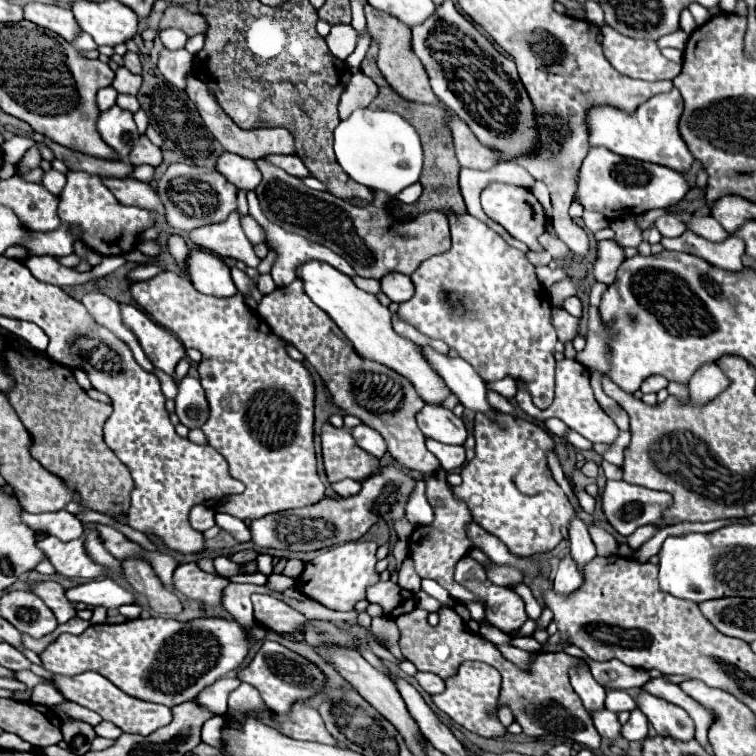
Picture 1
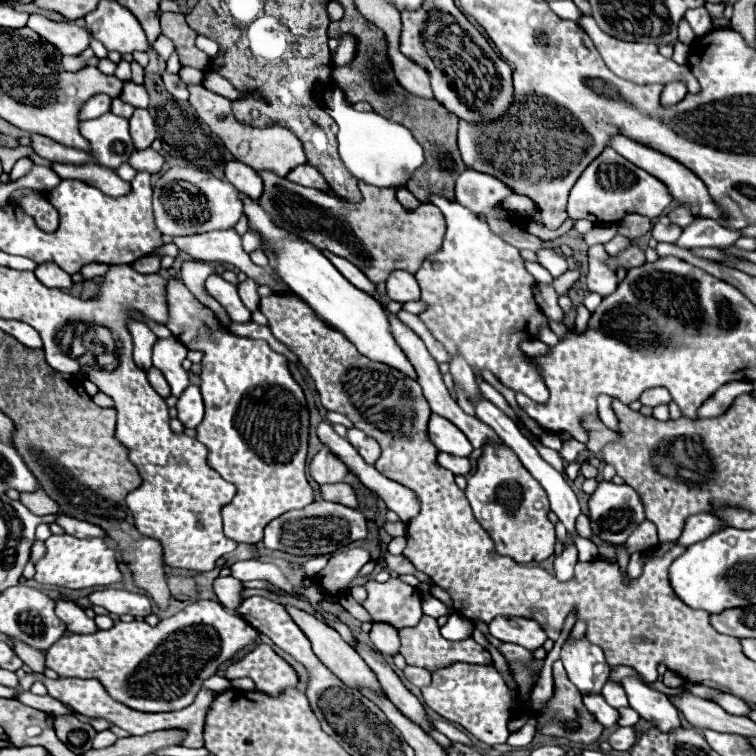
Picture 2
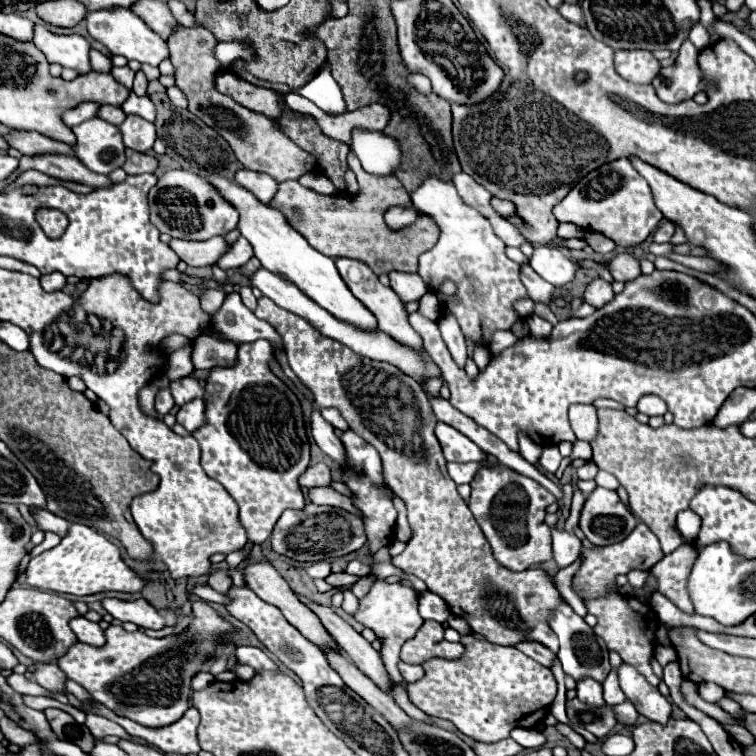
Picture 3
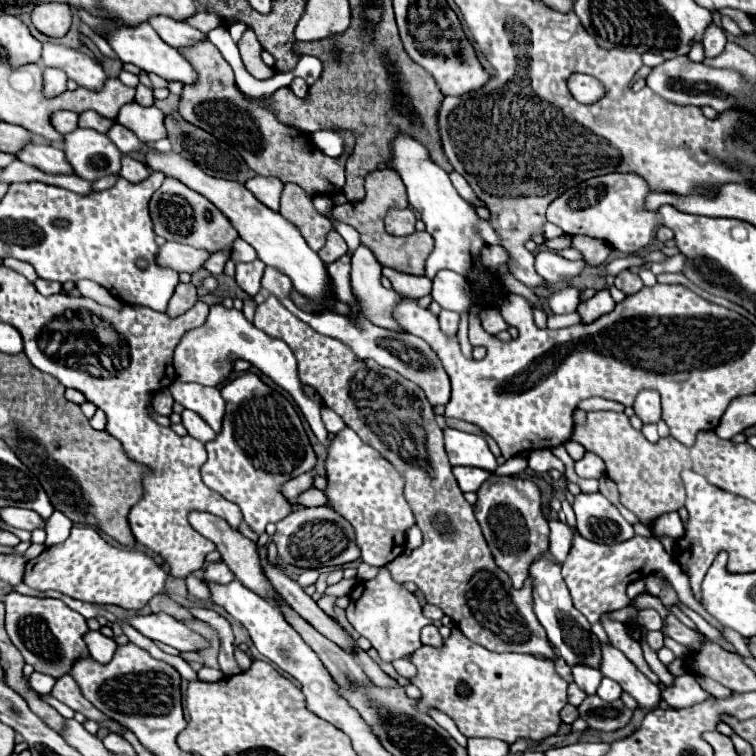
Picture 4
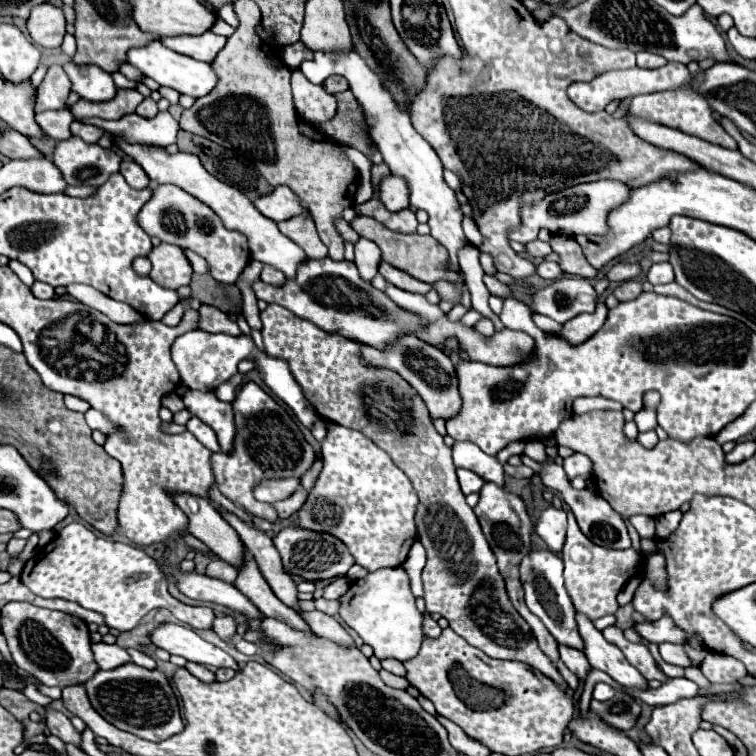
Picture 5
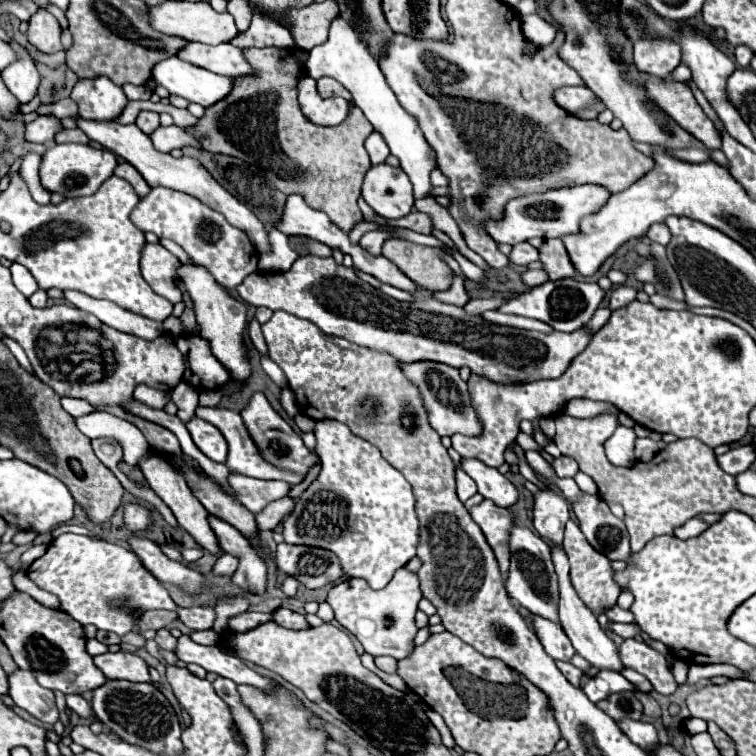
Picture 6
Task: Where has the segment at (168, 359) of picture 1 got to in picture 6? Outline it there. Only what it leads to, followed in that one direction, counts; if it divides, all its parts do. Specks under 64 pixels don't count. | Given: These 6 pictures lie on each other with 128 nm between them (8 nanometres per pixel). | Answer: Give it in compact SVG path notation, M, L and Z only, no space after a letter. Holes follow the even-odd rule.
M198 406L198 408L196 408L196 416L202 418L202 420L208 420L210 424L214 424L214 426L222 432L222 436L226 438L226 442L228 442L228 458L226 458L226 466L228 466L232 472L240 472L240 474L244 474L244 476L252 476L252 478L286 480L286 482L290 482L290 484L298 484L298 482L304 480L304 476L300 476L300 474L292 474L292 472L286 472L286 470L280 470L280 468L274 468L272 464L268 464L268 462L264 462L264 460L260 458L258 448L254 446L254 442L252 442L248 430L246 430L246 426L244 426L244 422L242 422L242 418L240 418L240 414L238 414L236 410L218 408L218 406L214 406L214 408L210 408L210 406Z

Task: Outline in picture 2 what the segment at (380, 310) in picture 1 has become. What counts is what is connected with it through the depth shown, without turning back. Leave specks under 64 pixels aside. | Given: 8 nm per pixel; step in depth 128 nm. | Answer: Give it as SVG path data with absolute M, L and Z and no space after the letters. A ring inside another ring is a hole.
M242 194L242 202L250 228L256 230L266 240L266 248L268 248L266 256L270 258L270 266L290 286L290 290L294 290L304 302L308 302L310 308L316 314L320 314L320 318L324 318L324 322L328 322L332 328L342 332L358 348L360 354L364 354L370 360L388 364L410 378L418 378L408 356L402 352L402 348L398 346L398 342L390 332L390 322L384 306L374 296L350 284L316 246L274 226L270 216L260 208L256 200Z

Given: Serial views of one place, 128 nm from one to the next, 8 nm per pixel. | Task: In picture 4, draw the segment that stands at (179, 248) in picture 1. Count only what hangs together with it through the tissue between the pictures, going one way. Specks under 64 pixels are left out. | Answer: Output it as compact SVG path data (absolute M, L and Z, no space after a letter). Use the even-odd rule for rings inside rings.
M238 238L236 244L234 244L234 248L232 248L230 260L234 264L238 264L238 262L252 262L252 260L256 260L256 250L248 242L244 242L242 238Z

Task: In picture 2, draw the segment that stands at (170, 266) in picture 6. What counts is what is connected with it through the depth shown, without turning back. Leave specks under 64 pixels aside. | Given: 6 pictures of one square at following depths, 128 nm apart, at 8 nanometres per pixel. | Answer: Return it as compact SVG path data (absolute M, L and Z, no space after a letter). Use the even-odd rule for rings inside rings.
M234 228L194 236L178 236L174 238L174 244L184 250L192 260L232 264L240 268L248 278L254 278L258 284L266 284L274 292L288 292L288 288L276 284L266 270L252 264L250 256L242 248L242 236Z

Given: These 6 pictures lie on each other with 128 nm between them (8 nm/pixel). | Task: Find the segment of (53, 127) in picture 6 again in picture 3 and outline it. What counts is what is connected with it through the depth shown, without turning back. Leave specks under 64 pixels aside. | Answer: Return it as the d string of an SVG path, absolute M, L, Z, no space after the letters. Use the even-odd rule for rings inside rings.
M84 102L84 104L78 104L76 108L72 108L72 110L68 110L68 112L64 114L64 122L66 122L68 126L82 124L82 122L94 118L98 110L100 110L100 104L96 104L96 102Z

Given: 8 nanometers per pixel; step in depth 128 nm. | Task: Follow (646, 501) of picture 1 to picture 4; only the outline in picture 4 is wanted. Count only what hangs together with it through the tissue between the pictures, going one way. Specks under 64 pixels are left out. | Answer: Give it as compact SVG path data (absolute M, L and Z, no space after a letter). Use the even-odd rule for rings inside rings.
M600 492L578 494L574 504L578 532L598 544L618 544L634 536L634 528Z

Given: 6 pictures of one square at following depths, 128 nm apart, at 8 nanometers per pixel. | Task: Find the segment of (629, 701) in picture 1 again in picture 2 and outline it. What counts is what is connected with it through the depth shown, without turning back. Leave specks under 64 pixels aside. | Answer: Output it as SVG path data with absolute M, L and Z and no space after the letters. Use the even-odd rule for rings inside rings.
M608 680L608 684L604 686L602 696L604 696L604 700L606 700L612 708L624 708L624 706L628 706L628 698L626 698L624 688L622 688L620 684L612 682L612 680Z

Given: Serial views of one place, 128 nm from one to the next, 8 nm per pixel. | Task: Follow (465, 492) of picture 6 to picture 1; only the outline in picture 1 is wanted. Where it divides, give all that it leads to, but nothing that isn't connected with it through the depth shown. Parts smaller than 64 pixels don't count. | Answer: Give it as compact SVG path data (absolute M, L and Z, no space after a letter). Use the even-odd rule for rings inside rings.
M426 438L426 446L428 450L438 458L438 462L442 464L444 470L454 470L454 468L460 468L464 462L466 462L466 456L464 456L464 446L450 446L450 444L440 444L432 438Z

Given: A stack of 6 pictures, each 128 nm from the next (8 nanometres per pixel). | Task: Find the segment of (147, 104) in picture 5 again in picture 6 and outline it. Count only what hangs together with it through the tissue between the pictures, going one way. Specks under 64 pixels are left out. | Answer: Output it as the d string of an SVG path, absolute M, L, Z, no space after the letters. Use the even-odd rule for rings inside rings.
M140 112L140 116L136 118L136 126L144 134L150 134L150 132L154 132L156 126L160 126L160 118L158 118L156 112Z

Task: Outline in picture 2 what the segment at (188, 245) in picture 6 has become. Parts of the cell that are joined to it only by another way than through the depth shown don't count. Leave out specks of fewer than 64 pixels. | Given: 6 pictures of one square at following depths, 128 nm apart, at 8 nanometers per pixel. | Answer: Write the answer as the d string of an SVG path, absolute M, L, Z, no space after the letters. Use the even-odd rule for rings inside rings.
M174 166L166 170L154 184L154 216L158 230L170 236L226 230L236 226L236 222L242 216L240 192L236 192L232 184L212 176L210 172L190 166L188 168Z

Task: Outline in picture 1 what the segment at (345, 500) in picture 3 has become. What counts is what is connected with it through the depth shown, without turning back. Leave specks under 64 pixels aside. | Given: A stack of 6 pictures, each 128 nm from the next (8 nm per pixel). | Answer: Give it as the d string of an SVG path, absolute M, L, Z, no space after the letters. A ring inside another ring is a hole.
M346 478L346 480L334 482L334 484L332 484L332 488L334 488L334 492L338 492L340 496L354 496L354 494L358 494L358 492L360 492L362 484L360 484L360 482L356 482L356 480Z

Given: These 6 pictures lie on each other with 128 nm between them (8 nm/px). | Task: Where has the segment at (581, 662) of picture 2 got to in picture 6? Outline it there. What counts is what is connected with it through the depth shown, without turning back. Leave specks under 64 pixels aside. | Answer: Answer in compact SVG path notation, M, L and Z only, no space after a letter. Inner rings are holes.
M512 526L512 536L510 536L510 572L506 578L506 590L508 596L518 602L520 606L528 608L532 614L544 616L546 620L556 620L558 624L558 602L560 602L560 592L558 592L558 580L556 580L556 570L552 564L552 552L550 546L532 530Z

